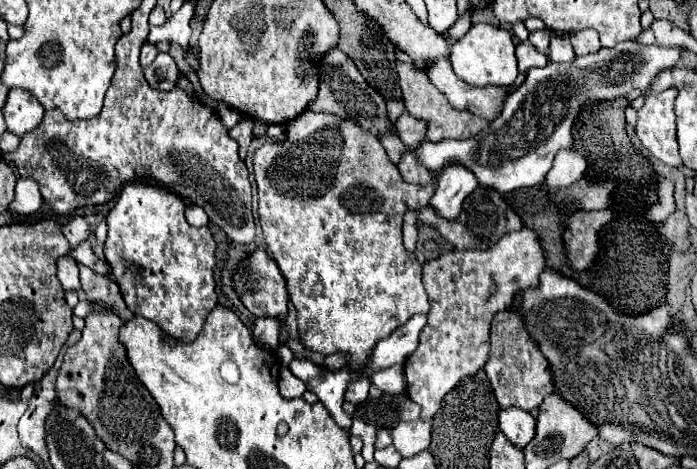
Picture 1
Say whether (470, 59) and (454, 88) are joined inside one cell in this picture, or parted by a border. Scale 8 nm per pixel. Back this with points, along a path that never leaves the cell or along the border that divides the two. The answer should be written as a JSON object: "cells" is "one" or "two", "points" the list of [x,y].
{"cells":"two","points":[[449,57],[455,74],[461,80],[463,80],[463,82],[466,82],[471,86],[483,87],[488,85],[495,85],[513,87]]}

